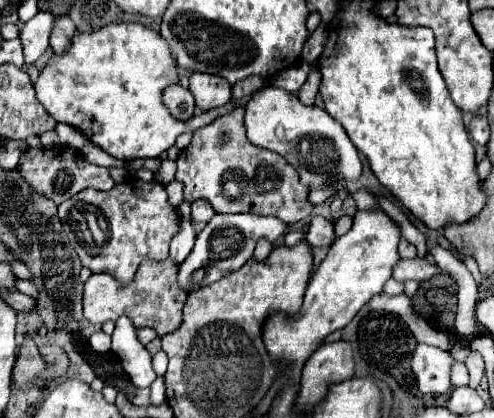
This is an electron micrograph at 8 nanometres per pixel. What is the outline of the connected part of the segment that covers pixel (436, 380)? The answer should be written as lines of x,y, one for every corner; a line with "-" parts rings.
418,344
412,356
412,370
418,378
418,388
422,394
446,396
454,390
450,382
454,358
450,350
442,350
428,344

